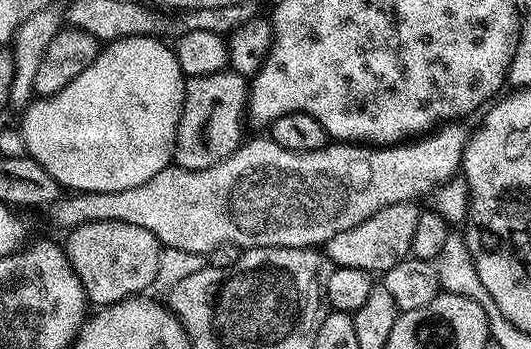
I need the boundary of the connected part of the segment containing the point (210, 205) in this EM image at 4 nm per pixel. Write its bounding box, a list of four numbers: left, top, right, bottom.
[48,124,467,256]

